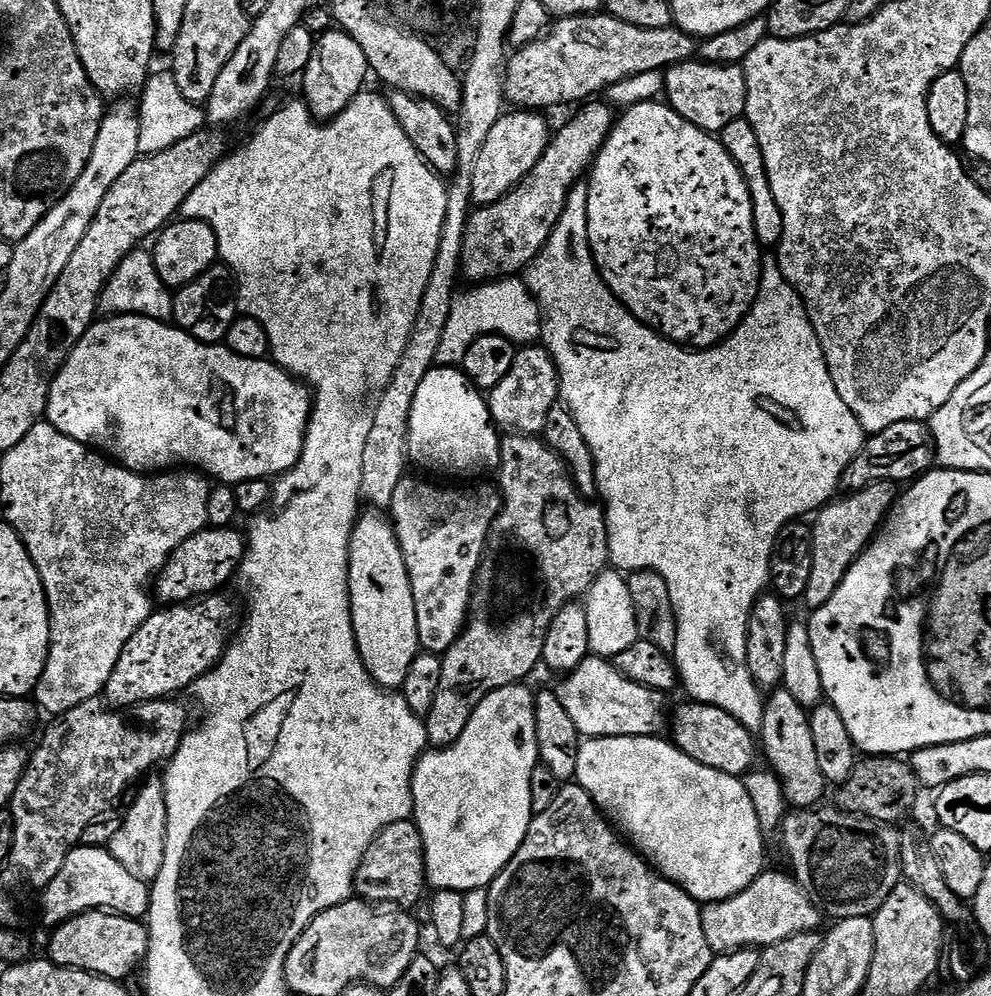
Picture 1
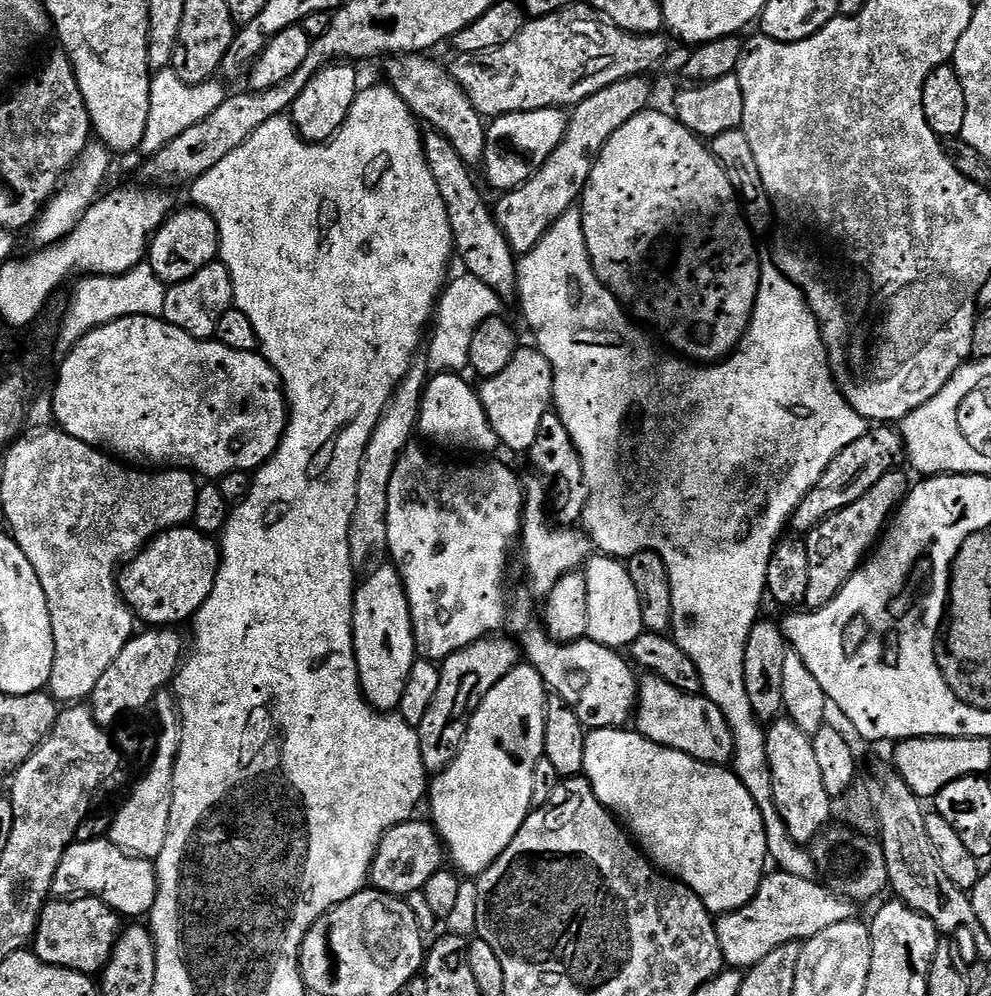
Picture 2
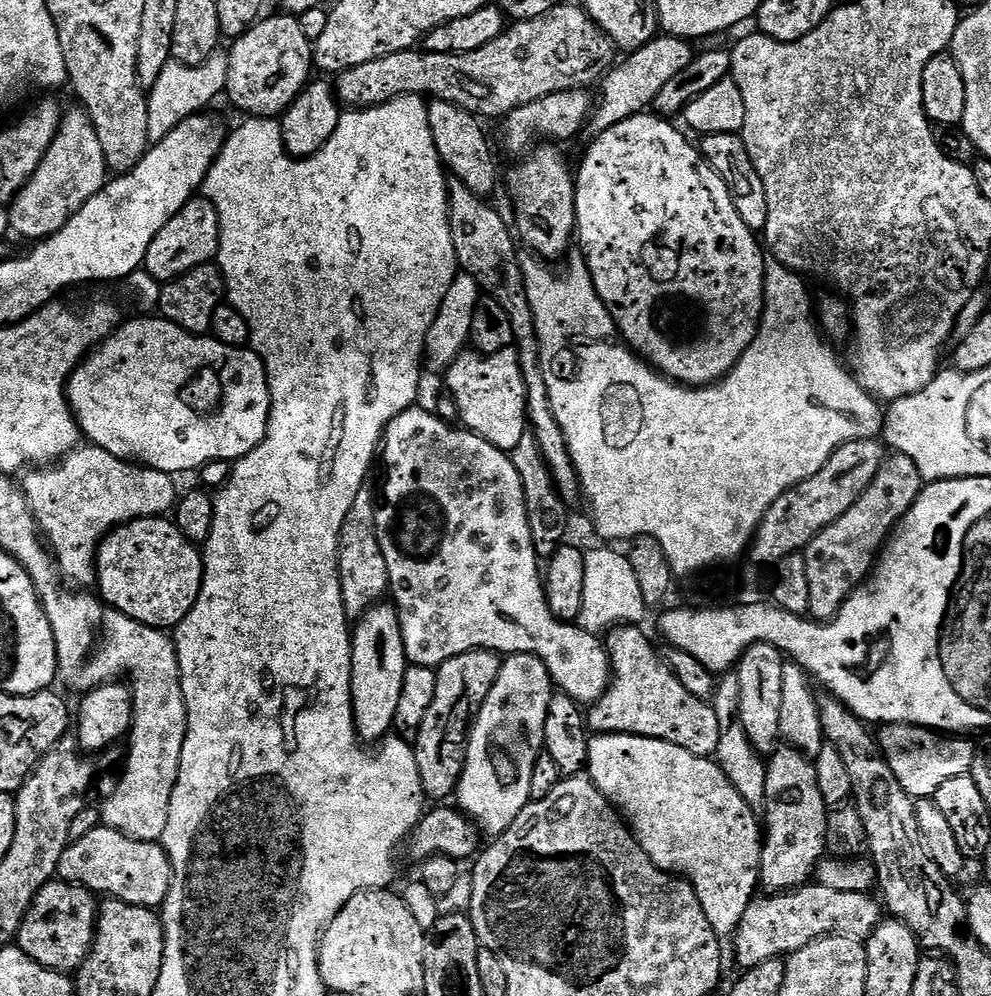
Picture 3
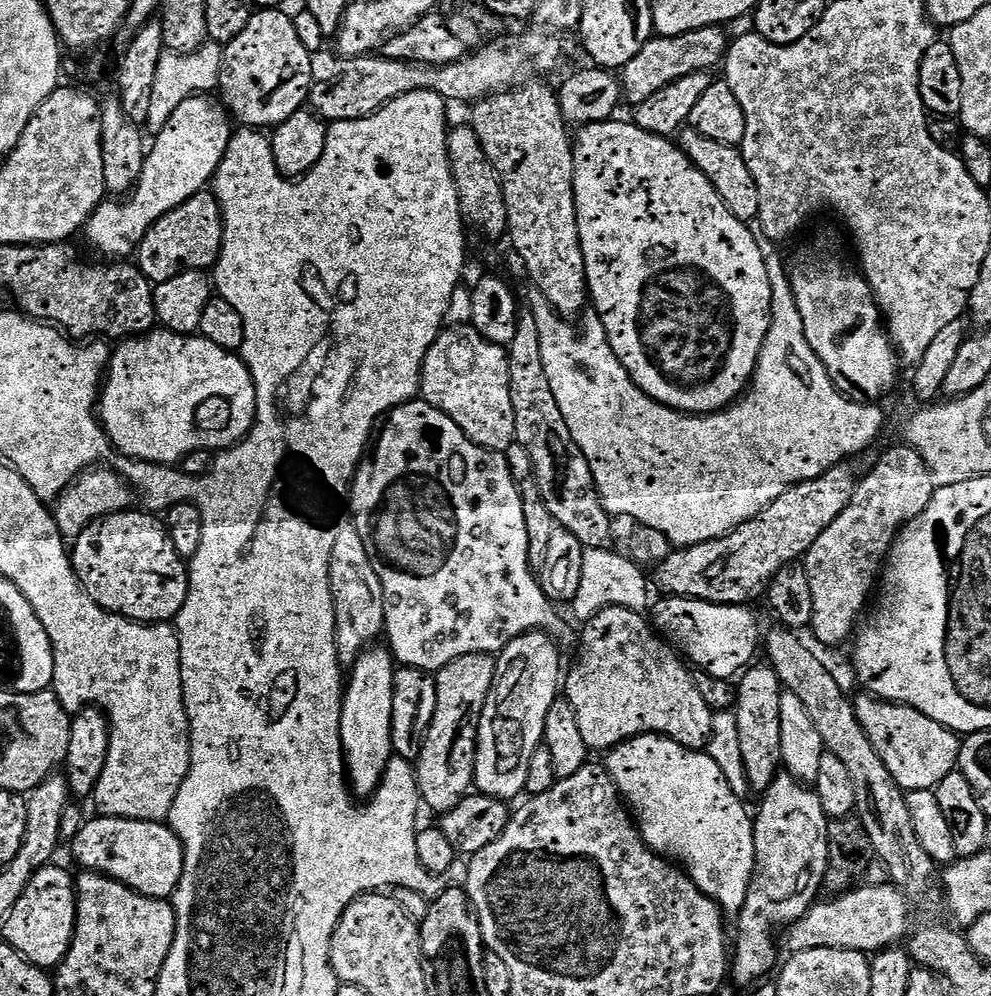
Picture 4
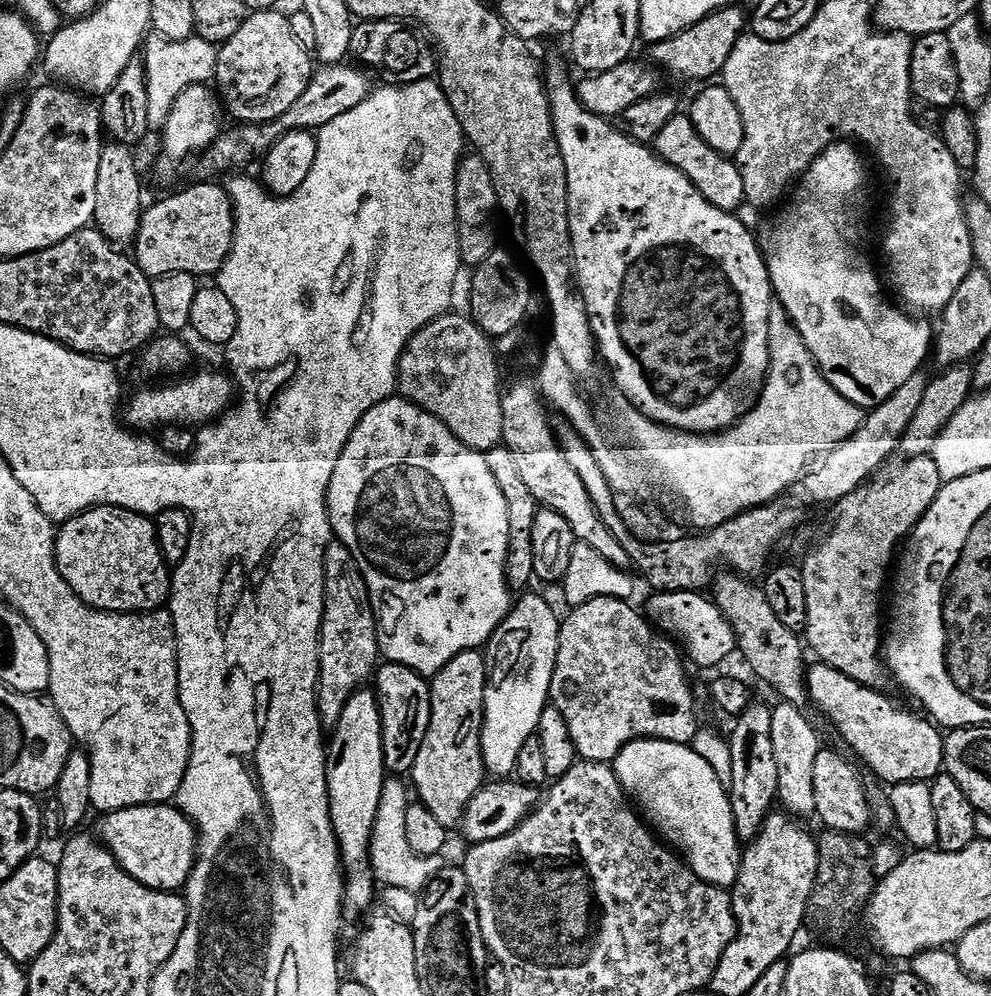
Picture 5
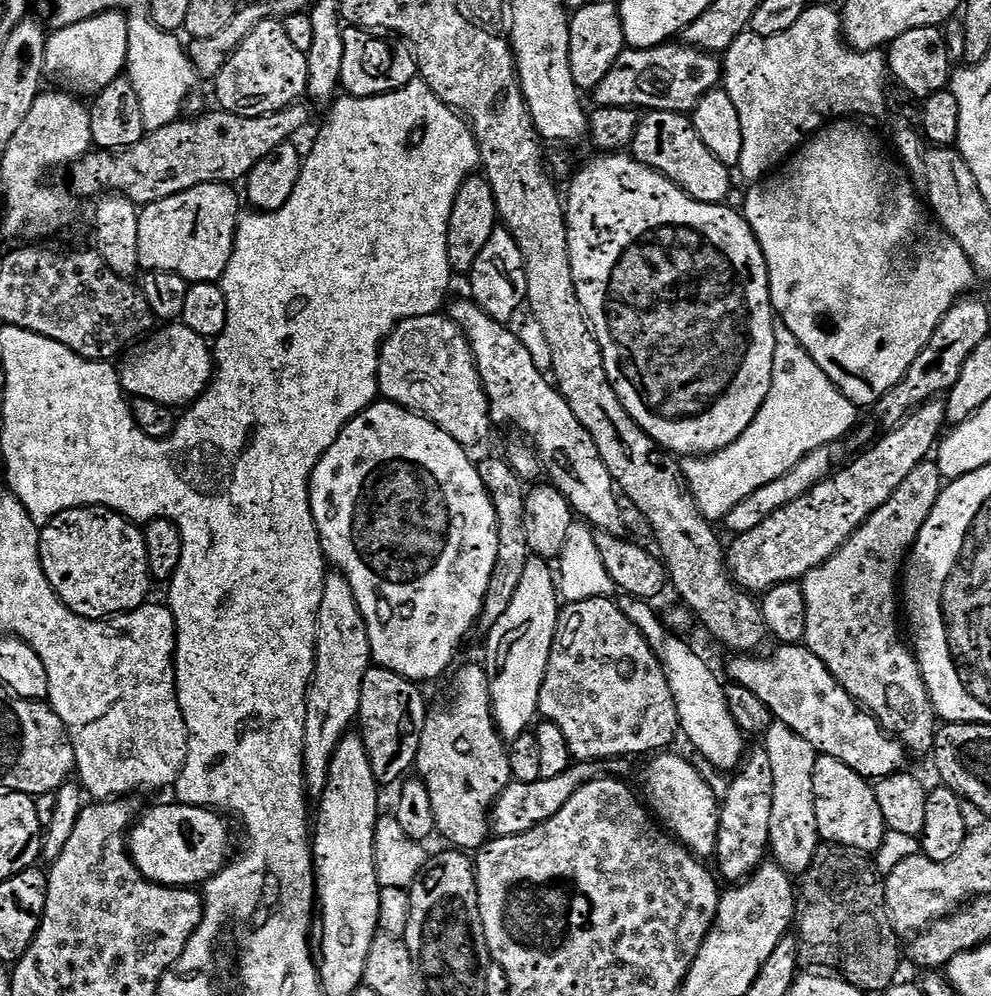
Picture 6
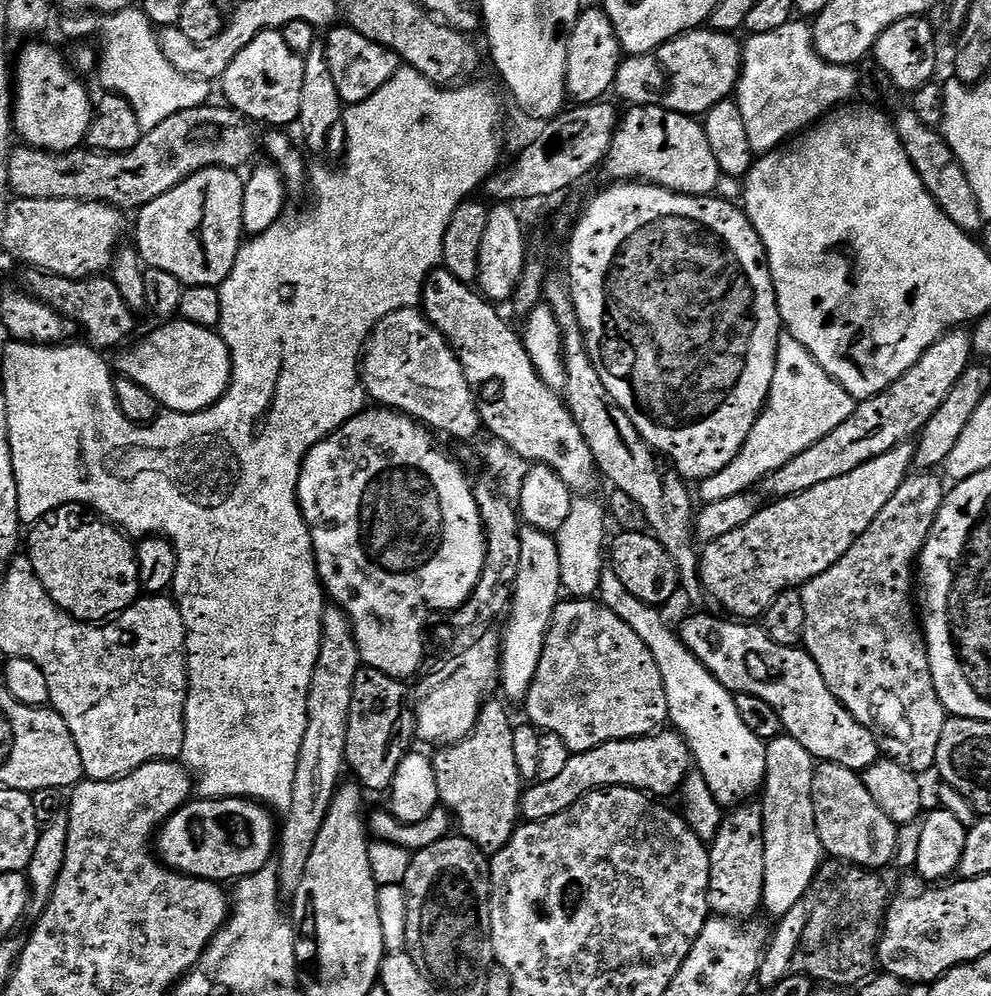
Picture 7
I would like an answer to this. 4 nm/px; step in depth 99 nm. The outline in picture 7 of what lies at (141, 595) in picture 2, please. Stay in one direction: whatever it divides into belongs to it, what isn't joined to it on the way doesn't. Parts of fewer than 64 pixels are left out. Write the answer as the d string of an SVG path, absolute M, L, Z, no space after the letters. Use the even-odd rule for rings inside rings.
M67 504L55 508L37 524L31 525L29 532L32 533L26 536L26 558L31 562L34 574L42 582L46 594L50 594L54 603L69 616L85 622L104 622L125 612L141 595L133 541L128 541L131 539L121 529L109 524L85 505Z

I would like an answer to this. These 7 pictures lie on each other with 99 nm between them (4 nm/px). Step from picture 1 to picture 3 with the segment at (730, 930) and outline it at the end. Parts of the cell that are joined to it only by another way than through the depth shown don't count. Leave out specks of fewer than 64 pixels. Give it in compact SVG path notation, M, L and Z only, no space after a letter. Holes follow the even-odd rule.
M815 882L765 897L764 901L753 899L746 914L742 914L742 922L736 927L734 951L741 969L753 968L767 960L787 958L823 936L835 934L867 938L882 919L882 904L877 897L875 900L875 895L867 892L845 894L842 890L830 890Z

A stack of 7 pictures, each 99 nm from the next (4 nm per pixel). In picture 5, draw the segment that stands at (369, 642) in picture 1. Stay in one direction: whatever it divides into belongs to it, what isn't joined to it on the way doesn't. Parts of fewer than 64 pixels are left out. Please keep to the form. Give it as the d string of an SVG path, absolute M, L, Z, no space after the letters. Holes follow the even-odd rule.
M375 691L355 692L342 710L336 727L331 729L326 744L328 766L328 813L332 819L332 833L340 850L340 862L344 878L345 917L363 917L369 911L372 899L378 896L378 881L372 871L372 831L376 825L378 806L382 802L382 790L386 773L382 750L382 718Z

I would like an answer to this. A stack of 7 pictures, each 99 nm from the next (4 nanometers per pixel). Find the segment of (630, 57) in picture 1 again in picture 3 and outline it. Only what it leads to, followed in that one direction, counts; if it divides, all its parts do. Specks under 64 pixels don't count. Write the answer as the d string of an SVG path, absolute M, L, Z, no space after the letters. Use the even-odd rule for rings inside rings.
M561 2L545 16L515 21L501 36L494 38L494 42L486 42L486 46L470 50L466 54L434 54L423 50L409 50L374 58L374 62L362 62L362 66L348 68L335 77L334 91L337 101L345 109L359 110L376 108L379 104L385 104L399 96L429 96L432 100L457 104L480 118L503 118L515 108L533 104L555 92L584 88L592 83L595 85L608 69L613 67L614 45L583 8L572 4Z

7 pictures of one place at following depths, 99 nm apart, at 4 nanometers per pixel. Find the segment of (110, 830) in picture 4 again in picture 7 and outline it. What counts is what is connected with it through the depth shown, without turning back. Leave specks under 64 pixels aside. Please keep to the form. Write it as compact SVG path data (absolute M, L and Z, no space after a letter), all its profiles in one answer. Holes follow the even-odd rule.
M227 796L221 800L196 798L184 804L173 814L158 832L158 856L167 867L185 875L197 876L199 880L238 882L243 876L269 867L278 848L278 824L272 821L273 813L255 800L242 800L238 796Z

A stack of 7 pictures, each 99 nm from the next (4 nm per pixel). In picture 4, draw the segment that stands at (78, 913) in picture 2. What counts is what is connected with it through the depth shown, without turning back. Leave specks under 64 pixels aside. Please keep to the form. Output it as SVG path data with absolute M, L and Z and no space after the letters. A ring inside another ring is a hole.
M56 867L37 870L34 878L30 878L22 898L18 898L14 910L2 926L2 939L29 964L35 964L45 970L55 969L64 961L64 955L72 945L72 935L76 929L78 888L77 885L72 885L66 869Z

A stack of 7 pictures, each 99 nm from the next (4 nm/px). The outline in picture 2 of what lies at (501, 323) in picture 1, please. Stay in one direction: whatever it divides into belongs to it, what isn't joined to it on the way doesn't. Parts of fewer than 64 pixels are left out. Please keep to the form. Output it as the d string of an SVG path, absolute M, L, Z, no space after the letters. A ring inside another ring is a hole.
M460 274L457 280L449 279L434 309L434 323L430 328L432 341L428 344L426 357L429 373L463 373L468 368L470 338L474 338L474 330L482 326L482 322L497 319L501 315L500 304L502 297L494 290L490 290L486 282L478 282L478 278Z

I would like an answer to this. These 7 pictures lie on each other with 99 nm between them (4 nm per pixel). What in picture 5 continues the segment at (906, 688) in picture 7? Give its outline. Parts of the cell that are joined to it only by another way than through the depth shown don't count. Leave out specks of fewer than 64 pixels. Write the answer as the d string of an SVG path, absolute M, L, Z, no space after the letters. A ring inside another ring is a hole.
M931 455L914 456L903 462L905 464L889 480L869 482L854 494L842 498L834 508L836 525L802 563L806 582L806 644L811 655L813 652L819 663L846 674L846 678L854 678L854 682L865 684L867 688L879 689L886 677L886 661L882 655L882 624L880 628L880 595L883 592L885 595L894 557L905 537L924 517L926 510L930 510L942 487L940 471Z

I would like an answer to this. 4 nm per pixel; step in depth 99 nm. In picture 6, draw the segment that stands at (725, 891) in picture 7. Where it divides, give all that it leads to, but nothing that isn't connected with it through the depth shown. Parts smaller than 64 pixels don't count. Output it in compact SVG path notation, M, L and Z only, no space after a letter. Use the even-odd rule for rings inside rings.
M763 746L749 751L744 756L738 771L731 777L726 794L719 801L720 825L716 839L715 871L721 881L729 880L729 885L735 886L753 876L765 863L770 852L770 810L774 810L774 769L770 766L770 754Z

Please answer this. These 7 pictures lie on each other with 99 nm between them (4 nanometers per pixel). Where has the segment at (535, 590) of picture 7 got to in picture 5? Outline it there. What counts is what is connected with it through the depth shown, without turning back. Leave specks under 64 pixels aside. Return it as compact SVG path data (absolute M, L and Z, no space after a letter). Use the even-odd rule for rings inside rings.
M524 596L515 601L500 629L492 636L490 649L490 675L488 689L484 691L484 728L480 731L480 753L484 755L484 767L493 777L508 778L515 773L522 742L536 734L536 727L544 709L549 707L552 694L554 666L558 658L558 642L562 620L552 613L552 608L540 596Z

